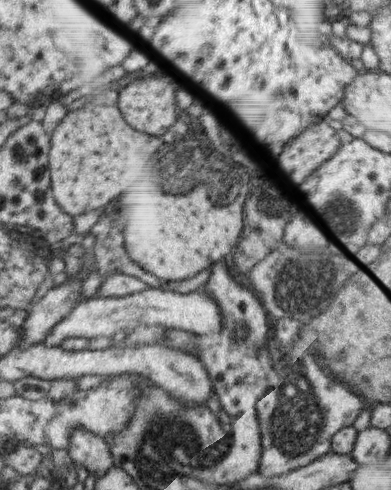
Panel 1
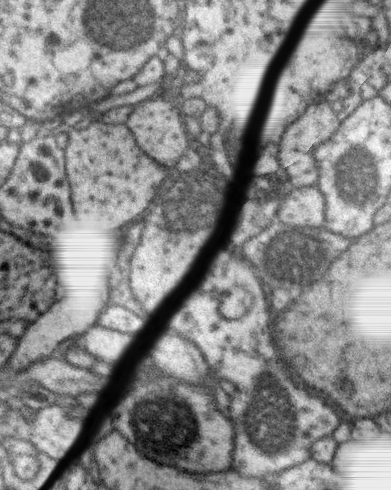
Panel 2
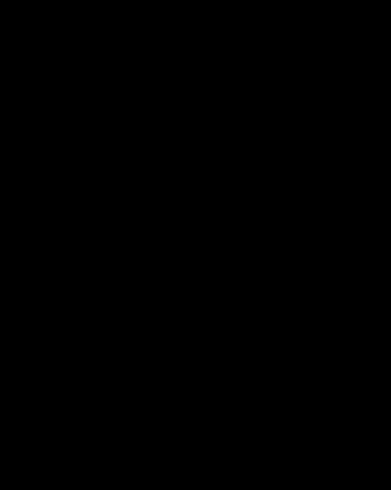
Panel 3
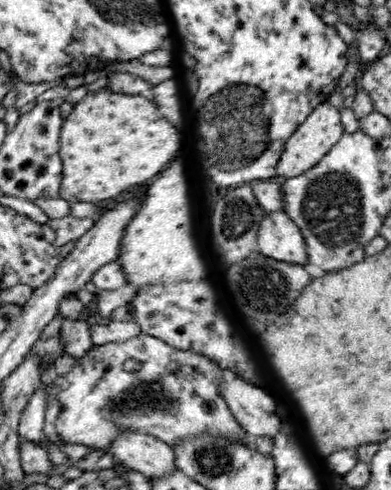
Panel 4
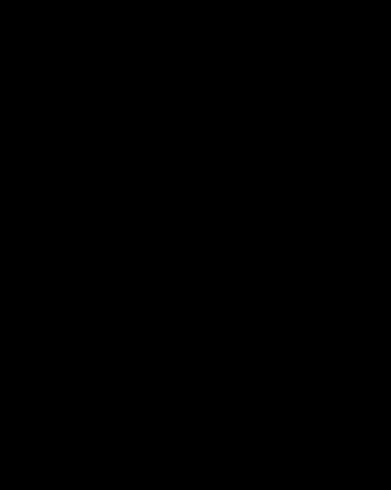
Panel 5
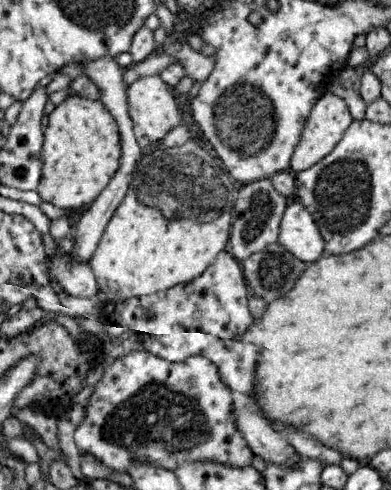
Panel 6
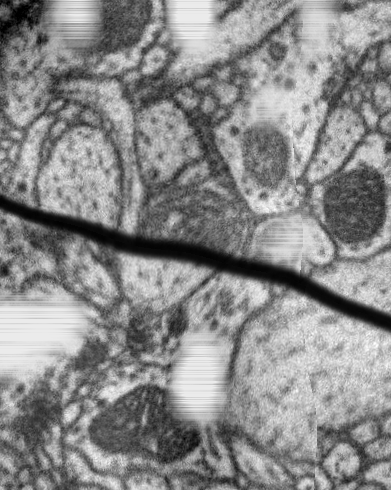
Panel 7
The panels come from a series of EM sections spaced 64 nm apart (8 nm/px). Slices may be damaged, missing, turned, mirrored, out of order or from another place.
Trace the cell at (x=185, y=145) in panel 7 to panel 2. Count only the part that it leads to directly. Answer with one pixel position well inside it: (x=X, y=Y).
(x=158, y=128)

